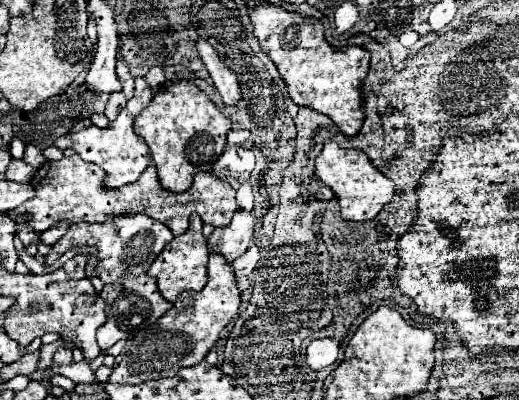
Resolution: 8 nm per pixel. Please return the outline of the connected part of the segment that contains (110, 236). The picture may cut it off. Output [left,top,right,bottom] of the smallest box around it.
[44,215,174,285]

